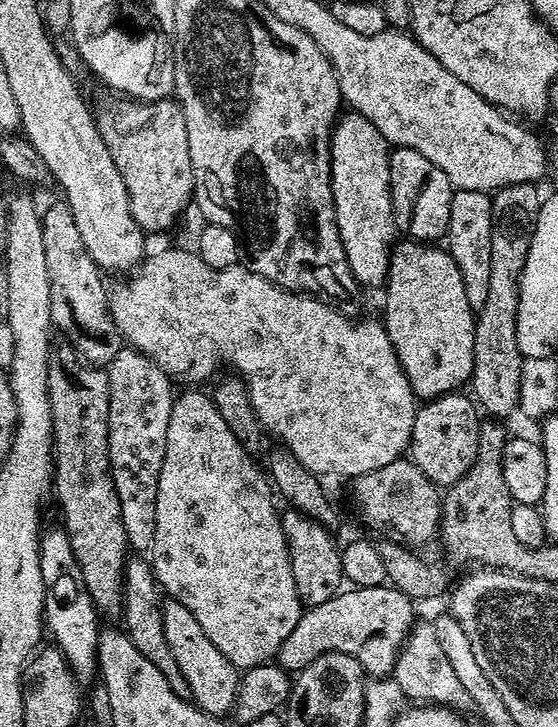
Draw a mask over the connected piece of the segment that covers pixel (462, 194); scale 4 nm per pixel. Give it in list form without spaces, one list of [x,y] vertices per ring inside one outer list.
[[[455,189],[450,202],[450,226],[446,250],[454,258],[466,286],[466,302],[478,310],[490,294],[490,234],[492,233],[492,196],[478,190]]]

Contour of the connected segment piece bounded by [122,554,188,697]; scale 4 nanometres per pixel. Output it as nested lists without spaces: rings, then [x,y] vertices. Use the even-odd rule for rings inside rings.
[[[136,554],[124,561],[124,607],[122,609],[123,631],[128,633],[134,647],[154,662],[158,670],[162,670],[162,678],[170,684],[170,690],[179,696],[188,696],[186,678],[182,678],[182,670],[178,670],[178,662],[174,662],[174,654],[170,654],[170,646],[166,646],[166,634],[162,631],[162,592],[152,572],[151,563],[143,555]]]

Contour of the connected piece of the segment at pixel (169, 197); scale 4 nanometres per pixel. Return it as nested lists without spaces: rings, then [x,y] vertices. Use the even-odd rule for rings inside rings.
[[[116,98],[113,104],[95,113],[96,125],[128,191],[130,214],[140,231],[145,234],[164,232],[176,219],[194,196],[192,187],[192,167],[190,166],[190,146],[186,138],[186,122],[175,99],[165,98],[151,102],[137,102],[127,98]]]

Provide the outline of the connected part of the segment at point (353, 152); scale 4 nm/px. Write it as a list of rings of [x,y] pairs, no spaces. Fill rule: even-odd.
[[[356,111],[341,115],[332,130],[332,193],[342,246],[354,278],[362,286],[383,285],[398,236],[392,213],[390,145],[364,116]]]

